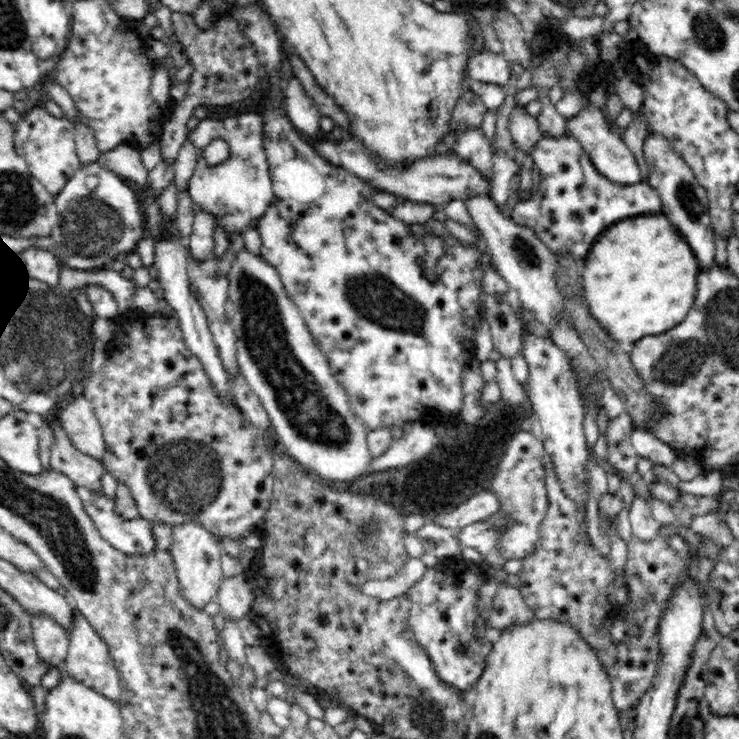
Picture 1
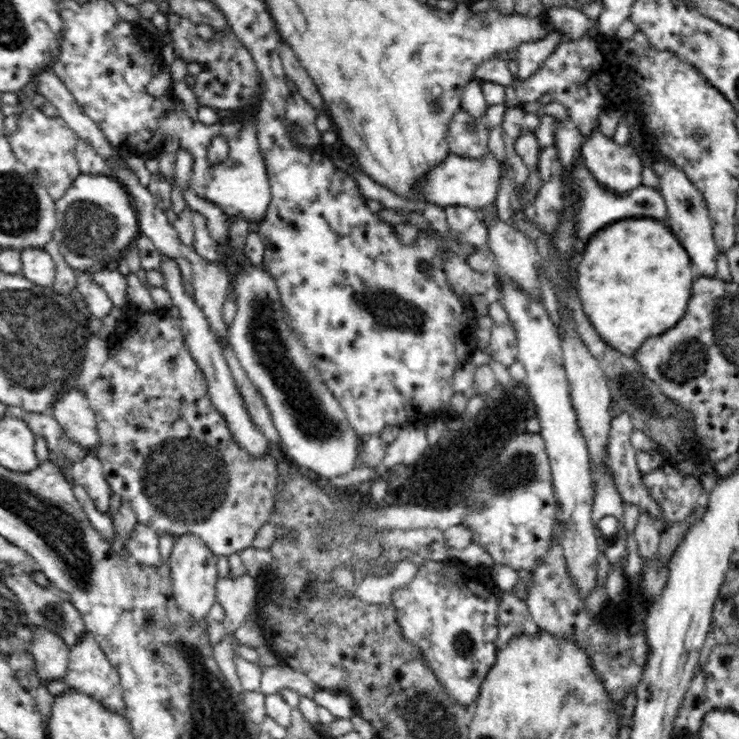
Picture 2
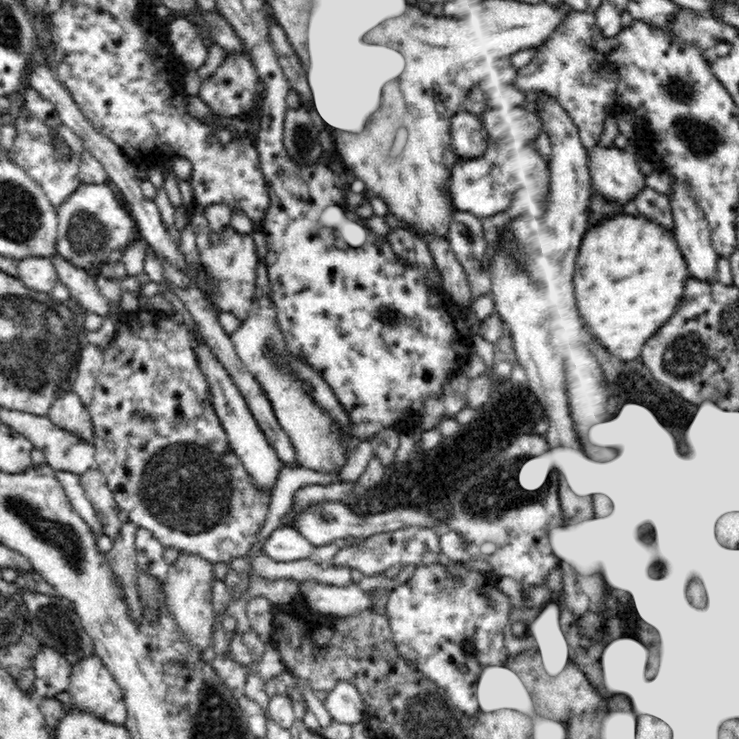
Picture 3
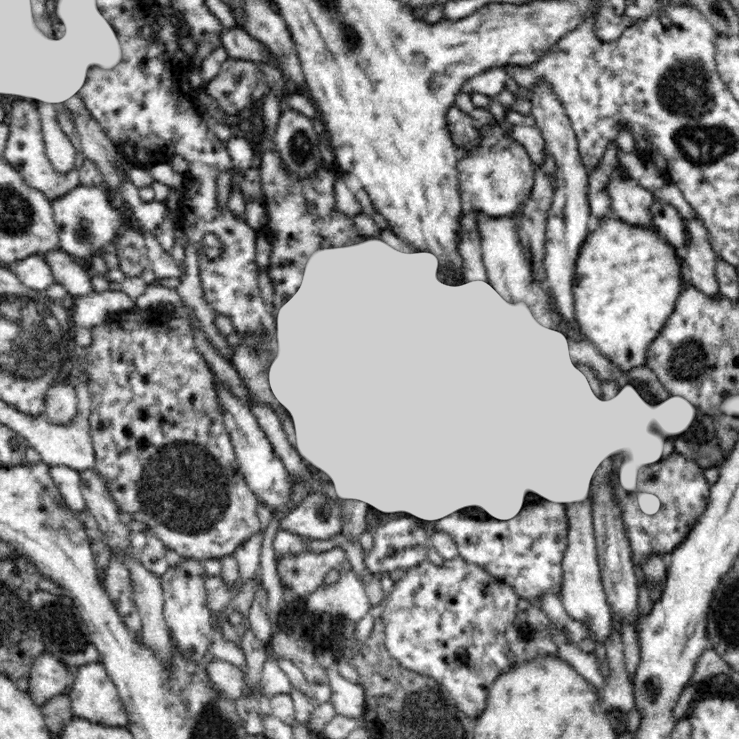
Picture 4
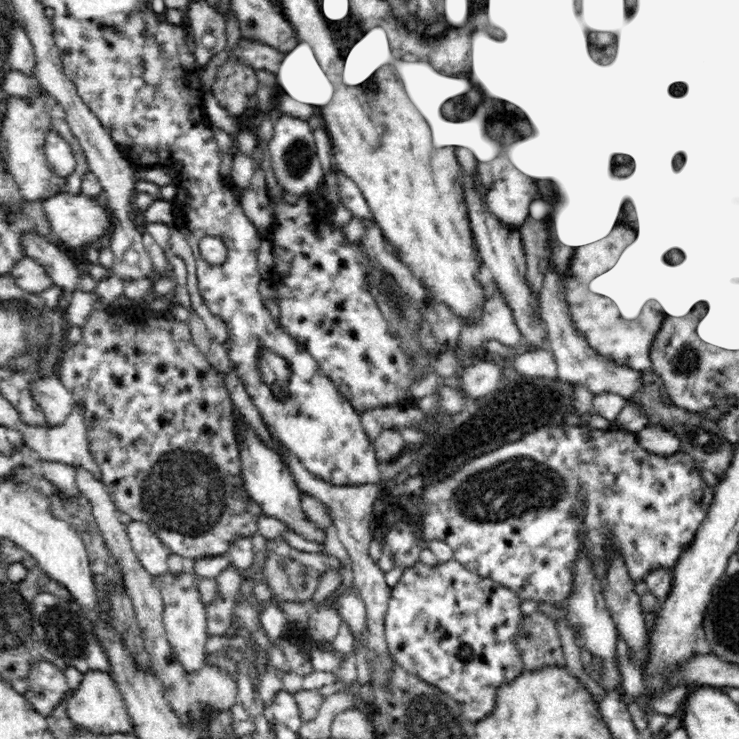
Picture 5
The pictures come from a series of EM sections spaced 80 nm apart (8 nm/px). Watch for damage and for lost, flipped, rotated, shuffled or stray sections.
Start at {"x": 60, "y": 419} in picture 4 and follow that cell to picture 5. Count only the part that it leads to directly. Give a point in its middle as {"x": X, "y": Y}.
{"x": 56, "y": 403}

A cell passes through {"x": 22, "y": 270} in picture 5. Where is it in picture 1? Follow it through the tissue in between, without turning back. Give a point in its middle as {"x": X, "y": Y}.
{"x": 42, "y": 266}

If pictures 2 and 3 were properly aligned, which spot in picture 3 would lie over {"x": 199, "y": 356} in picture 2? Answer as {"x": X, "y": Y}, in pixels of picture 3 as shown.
{"x": 200, "y": 360}

